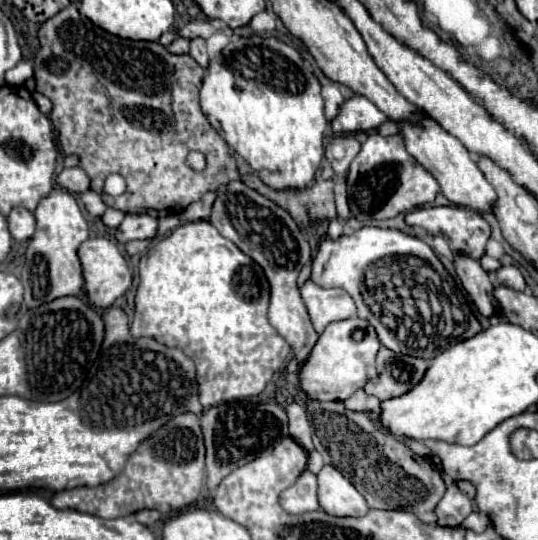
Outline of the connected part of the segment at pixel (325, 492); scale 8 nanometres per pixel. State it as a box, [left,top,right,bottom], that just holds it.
[319,465,369,517]

